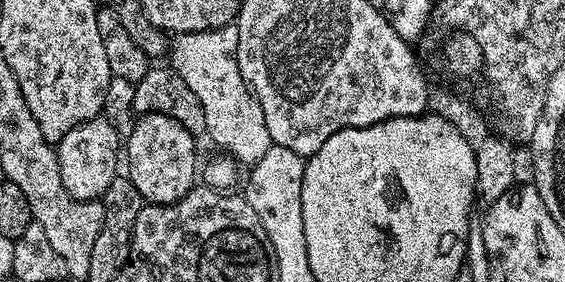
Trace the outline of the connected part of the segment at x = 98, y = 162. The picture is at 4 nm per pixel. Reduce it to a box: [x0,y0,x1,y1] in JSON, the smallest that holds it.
[56,116,122,202]

